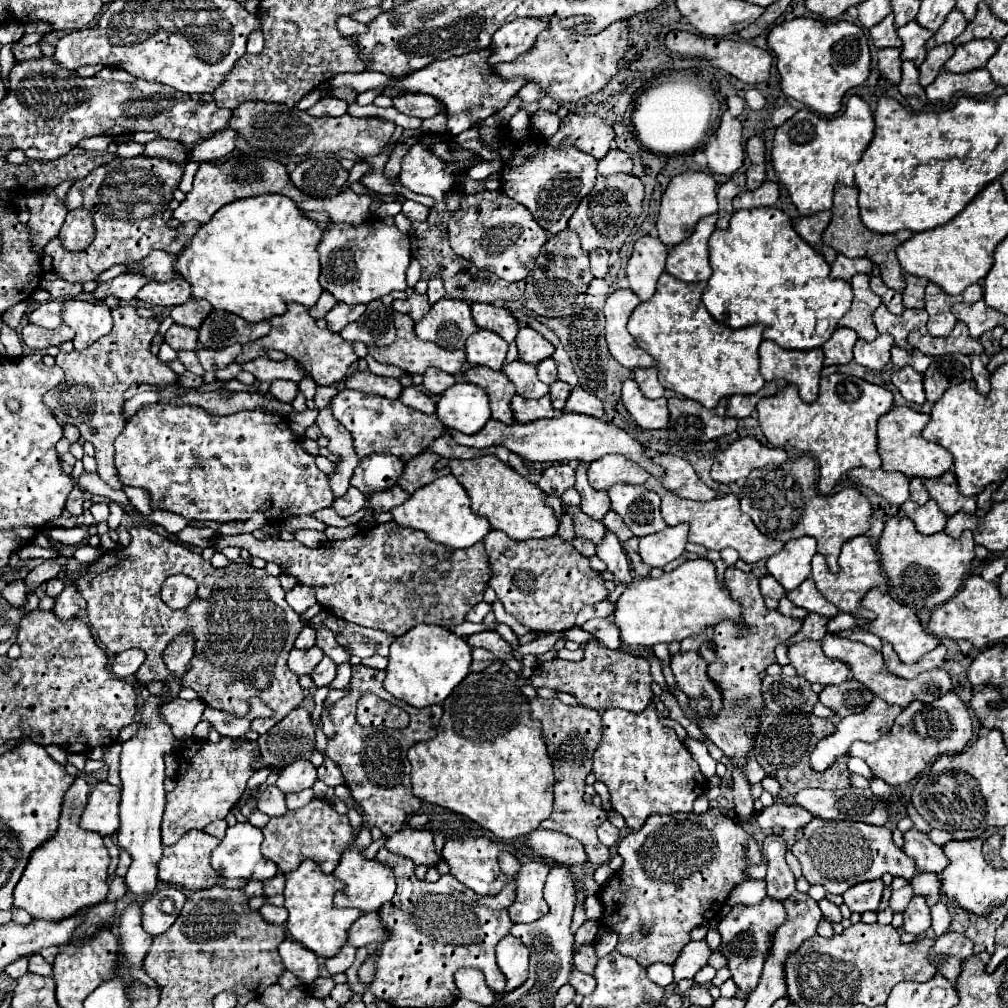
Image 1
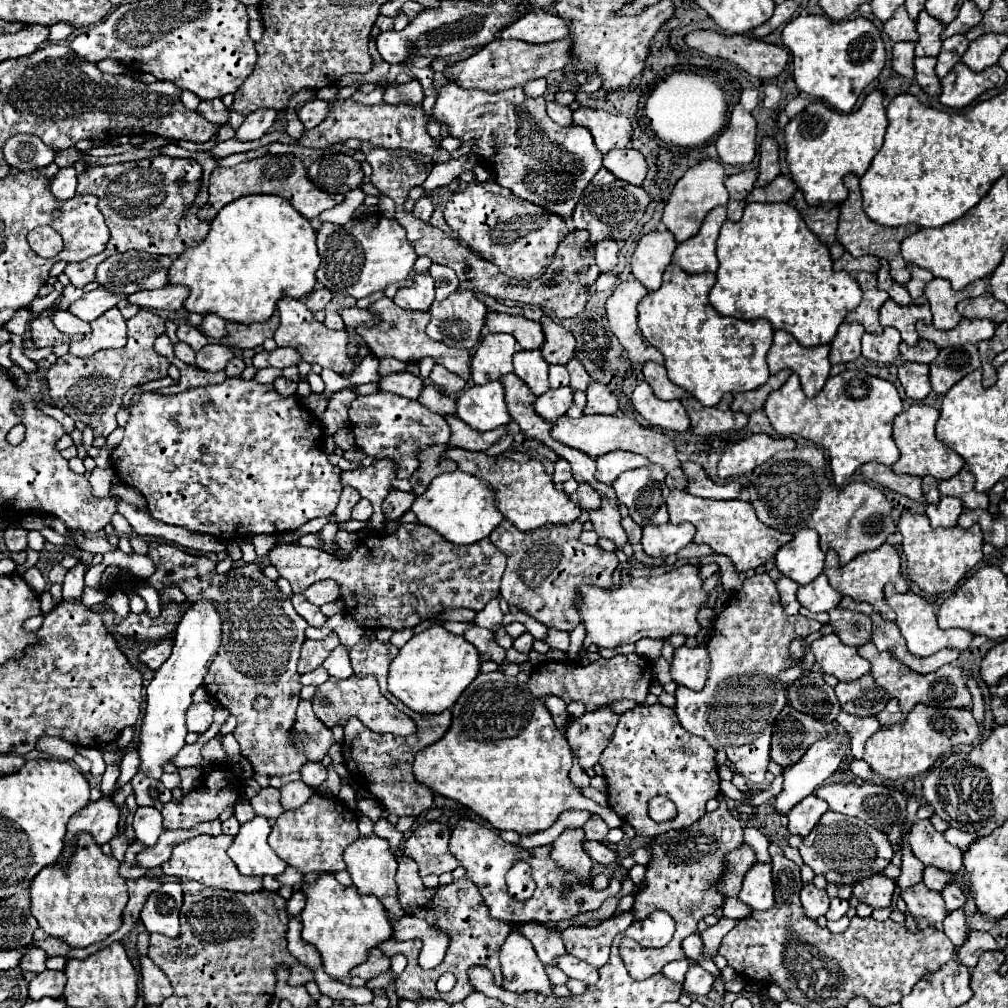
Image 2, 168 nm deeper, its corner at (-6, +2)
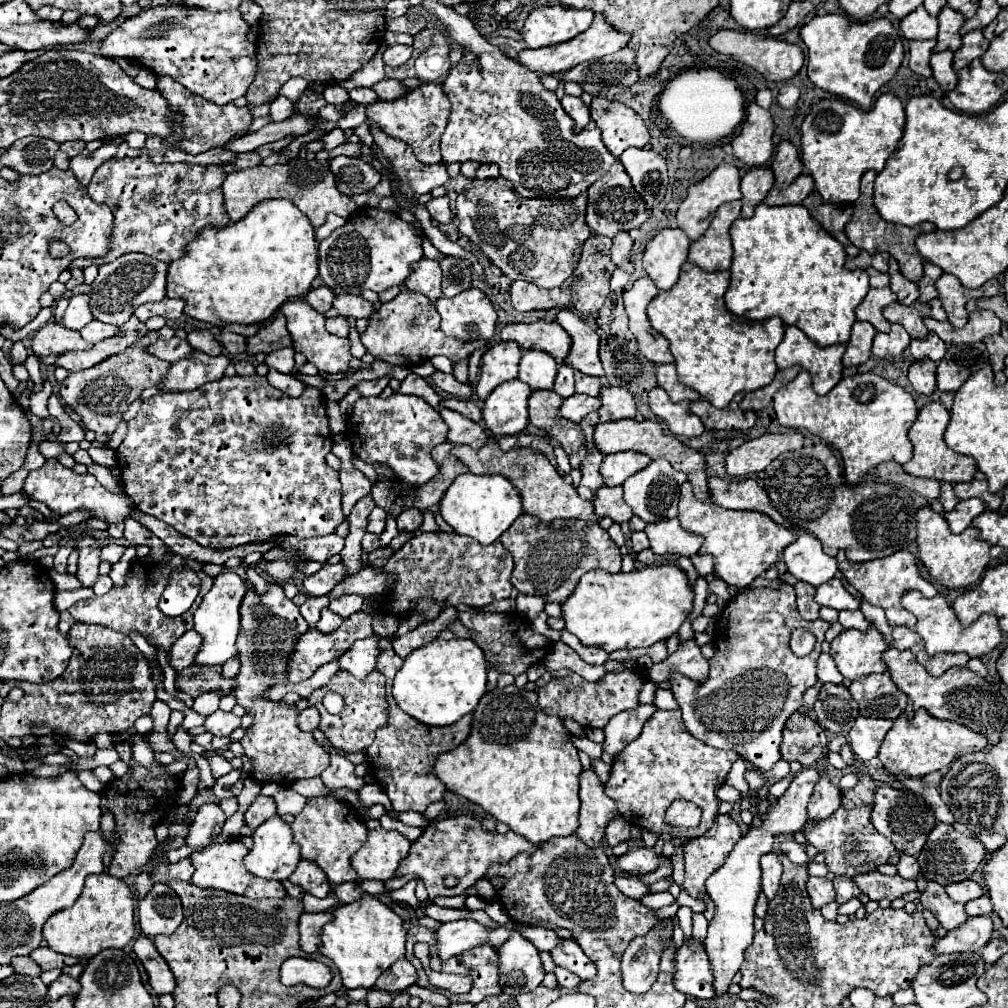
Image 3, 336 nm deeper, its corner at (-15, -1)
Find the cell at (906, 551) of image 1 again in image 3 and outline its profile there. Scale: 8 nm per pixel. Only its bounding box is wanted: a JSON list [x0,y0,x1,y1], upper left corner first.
[915,508,989,588]

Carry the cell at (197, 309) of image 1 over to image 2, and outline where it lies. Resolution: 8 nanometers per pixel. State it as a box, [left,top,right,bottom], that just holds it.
[200,313,226,339]

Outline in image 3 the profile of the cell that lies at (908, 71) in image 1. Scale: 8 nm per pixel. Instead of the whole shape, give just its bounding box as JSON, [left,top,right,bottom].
[931,52,957,92]

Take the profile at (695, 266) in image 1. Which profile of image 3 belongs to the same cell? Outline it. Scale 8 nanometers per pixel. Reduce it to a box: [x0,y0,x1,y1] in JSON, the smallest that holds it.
[687,200,741,272]

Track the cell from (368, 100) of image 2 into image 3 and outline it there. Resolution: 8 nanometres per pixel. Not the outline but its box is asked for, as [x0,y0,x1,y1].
[351,88,377,104]

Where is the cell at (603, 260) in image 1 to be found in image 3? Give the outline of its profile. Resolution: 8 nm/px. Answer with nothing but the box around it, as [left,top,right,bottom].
[611,234,633,266]

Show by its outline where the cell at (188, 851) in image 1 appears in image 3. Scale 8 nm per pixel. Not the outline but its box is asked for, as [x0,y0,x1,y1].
[189,840,285,898]

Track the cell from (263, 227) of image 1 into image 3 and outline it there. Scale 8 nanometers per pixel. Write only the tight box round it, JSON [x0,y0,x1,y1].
[167,200,317,326]

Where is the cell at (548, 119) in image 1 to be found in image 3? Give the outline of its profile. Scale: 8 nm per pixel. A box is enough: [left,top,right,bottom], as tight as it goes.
[561,96,591,130]

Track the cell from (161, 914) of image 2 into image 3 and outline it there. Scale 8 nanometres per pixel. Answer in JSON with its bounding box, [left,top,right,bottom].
[139,884,183,934]

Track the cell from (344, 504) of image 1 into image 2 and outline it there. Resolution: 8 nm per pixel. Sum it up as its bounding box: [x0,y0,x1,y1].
[352,499,372,521]

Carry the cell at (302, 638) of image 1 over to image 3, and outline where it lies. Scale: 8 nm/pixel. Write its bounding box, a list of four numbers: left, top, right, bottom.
[315,608,343,634]

